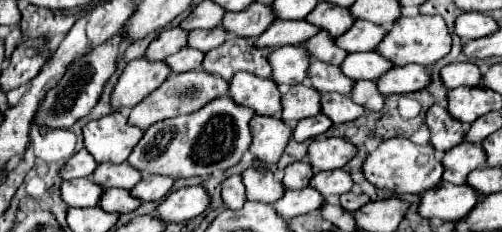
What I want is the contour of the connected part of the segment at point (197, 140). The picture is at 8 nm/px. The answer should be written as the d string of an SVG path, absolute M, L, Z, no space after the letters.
M218 97L190 115L178 115L148 127L144 137L132 149L128 163L140 171L168 175L174 179L212 175L214 171L230 169L250 149L252 133L248 123L254 115L254 109L234 103L232 97Z

